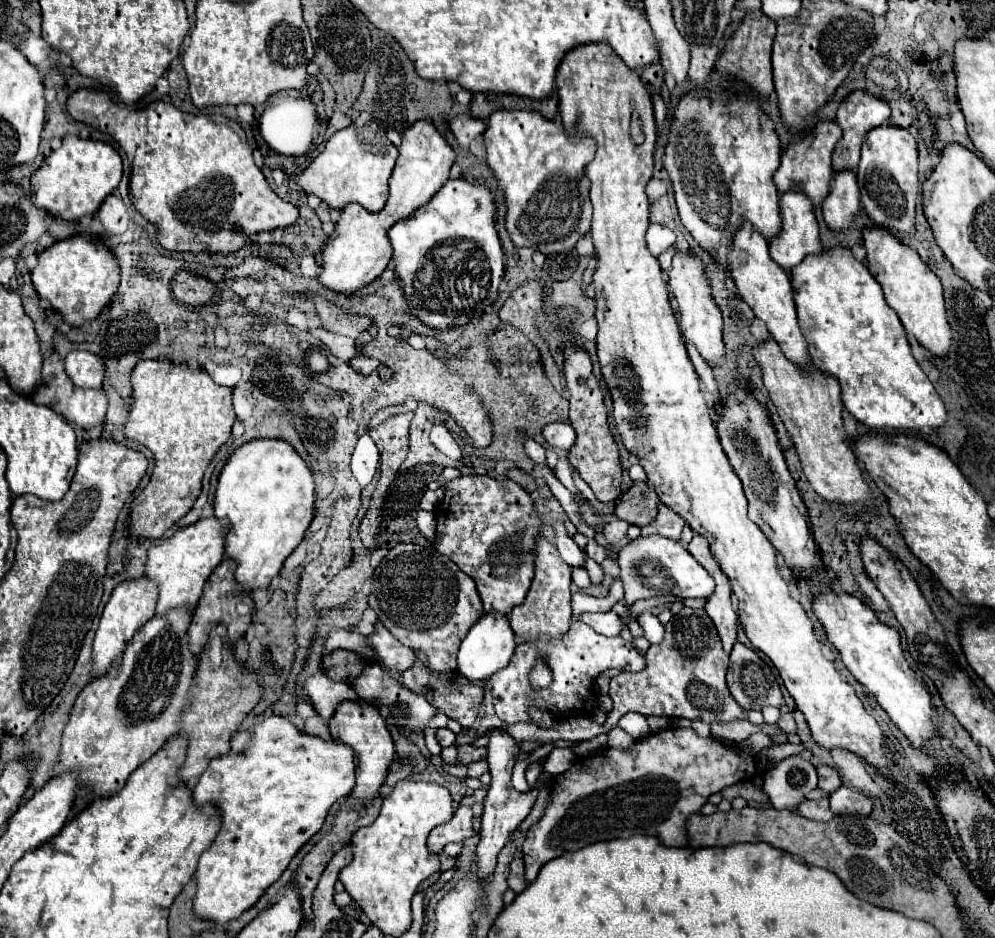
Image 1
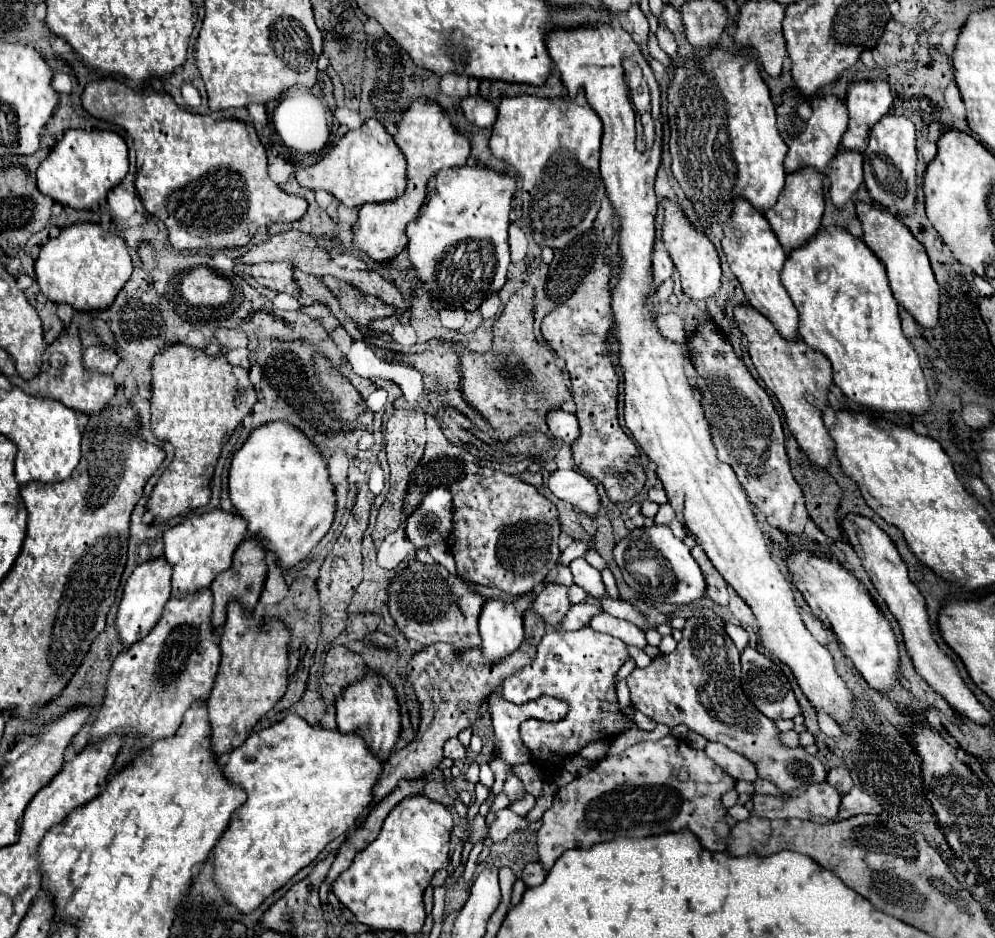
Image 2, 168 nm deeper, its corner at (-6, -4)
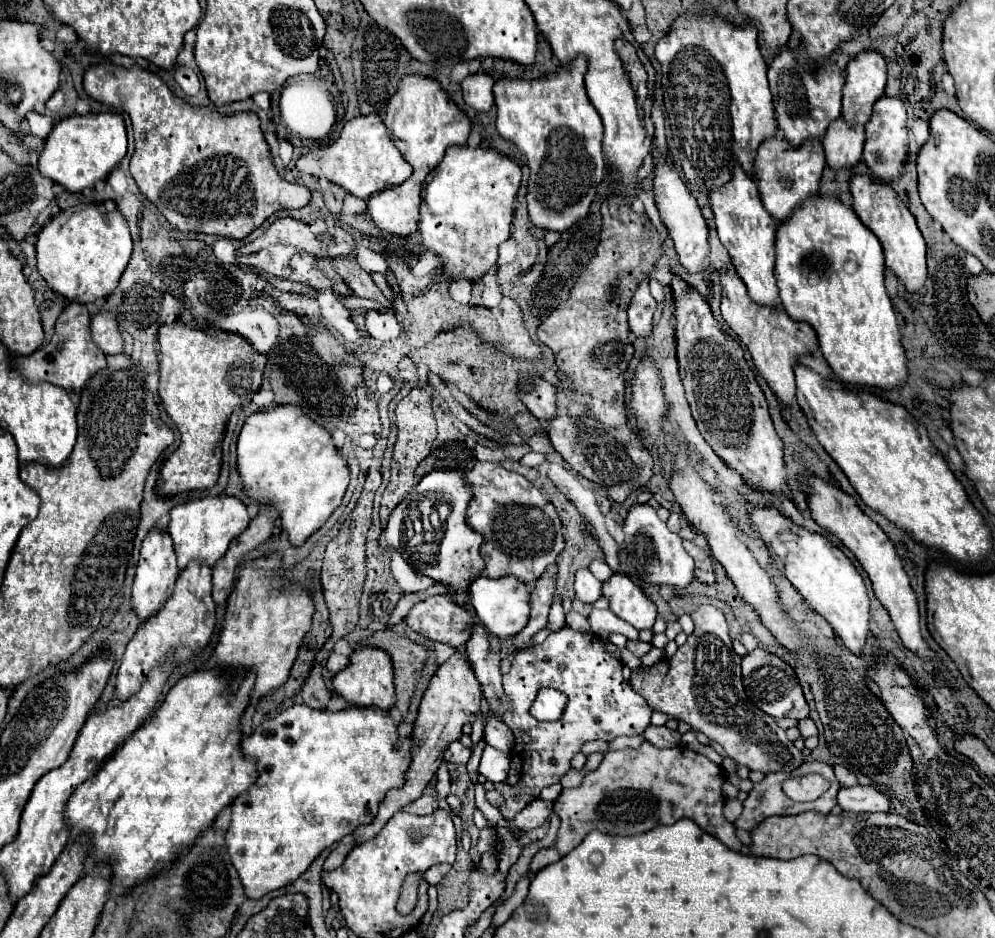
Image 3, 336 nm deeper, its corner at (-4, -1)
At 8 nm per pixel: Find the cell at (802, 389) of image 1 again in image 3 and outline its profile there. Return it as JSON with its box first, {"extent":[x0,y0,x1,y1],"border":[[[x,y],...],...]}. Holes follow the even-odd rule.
{"extent":[721,272,819,412],"border":[[[737,272],[721,274],[721,286],[723,286],[723,300],[721,300],[723,320],[731,326],[731,330],[747,346],[757,372],[765,378],[769,388],[775,392],[777,400],[783,402],[789,412],[791,402],[795,402],[795,374],[793,374],[793,370],[799,364],[799,356],[813,354],[819,348],[815,330],[805,322],[791,320],[787,316],[787,312],[783,312],[783,310],[771,310],[771,308],[755,304],[747,296],[747,288],[741,282],[741,278],[737,276]]]}

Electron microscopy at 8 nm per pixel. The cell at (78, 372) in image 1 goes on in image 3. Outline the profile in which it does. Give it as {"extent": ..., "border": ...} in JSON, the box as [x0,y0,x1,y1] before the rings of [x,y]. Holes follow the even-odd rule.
{"extent":[91,312,123,356],"border":[[[99,312],[91,320],[91,336],[93,342],[103,350],[105,356],[123,352],[123,338],[117,330],[117,322],[109,312]]]}

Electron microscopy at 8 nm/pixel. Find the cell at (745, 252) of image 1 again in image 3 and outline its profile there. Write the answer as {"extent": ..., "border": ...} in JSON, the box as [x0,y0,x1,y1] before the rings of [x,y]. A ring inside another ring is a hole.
{"extent":[709,168,779,310],"border":[[[735,168],[729,184],[713,190],[709,198],[711,198],[711,206],[715,214],[719,240],[729,252],[739,278],[747,286],[749,296],[753,298],[753,302],[761,306],[767,306],[773,310],[779,308],[779,288],[773,276],[777,222],[773,222],[769,212],[763,208],[755,180],[751,180],[741,168]]]}

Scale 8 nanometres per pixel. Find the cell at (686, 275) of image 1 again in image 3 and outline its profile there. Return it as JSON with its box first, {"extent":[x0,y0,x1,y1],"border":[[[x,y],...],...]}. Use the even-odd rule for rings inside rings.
{"extent":[653,150,709,274],"border":[[[653,150],[653,160],[655,160],[655,180],[653,180],[653,192],[655,192],[655,204],[659,208],[661,220],[669,230],[669,238],[675,244],[677,258],[681,266],[689,274],[697,274],[703,268],[703,262],[709,256],[709,230],[705,224],[705,218],[701,216],[701,210],[693,198],[693,194],[687,190],[683,184],[681,176],[677,170],[671,166],[671,160],[661,156],[657,150]]]}

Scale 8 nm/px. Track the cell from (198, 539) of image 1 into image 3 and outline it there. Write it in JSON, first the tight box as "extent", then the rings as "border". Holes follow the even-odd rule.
{"extent":[167,496,251,572],"border":[[[203,496],[187,504],[175,506],[171,510],[171,522],[167,532],[173,538],[179,572],[183,572],[189,562],[203,562],[213,568],[215,562],[225,556],[231,540],[235,540],[249,522],[251,518],[245,504],[235,496]]]}

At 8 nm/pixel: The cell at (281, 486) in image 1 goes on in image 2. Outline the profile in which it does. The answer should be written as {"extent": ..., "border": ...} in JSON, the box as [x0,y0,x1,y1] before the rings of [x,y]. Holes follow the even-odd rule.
{"extent":[229,421,337,569],"border":[[[271,421],[257,429],[253,429],[243,443],[243,447],[233,455],[231,469],[229,469],[229,495],[239,511],[239,515],[249,523],[249,535],[261,539],[267,551],[273,551],[279,561],[281,569],[291,569],[293,565],[301,563],[309,551],[325,537],[329,531],[335,509],[337,497],[333,483],[329,481],[329,469],[323,461],[319,449],[299,431],[295,425],[287,421]]]}

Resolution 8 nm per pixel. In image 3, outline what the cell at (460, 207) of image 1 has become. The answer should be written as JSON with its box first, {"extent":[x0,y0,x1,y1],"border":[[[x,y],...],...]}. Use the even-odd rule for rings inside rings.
{"extent":[419,148,521,282],"border":[[[449,148],[425,184],[419,218],[421,244],[443,262],[443,276],[451,282],[479,282],[499,260],[499,244],[509,240],[513,202],[521,184],[521,168],[507,156],[485,148]]]}

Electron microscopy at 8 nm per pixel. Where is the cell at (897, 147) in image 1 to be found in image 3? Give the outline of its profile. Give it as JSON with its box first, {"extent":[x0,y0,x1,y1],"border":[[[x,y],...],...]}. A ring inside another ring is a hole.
{"extent":[863,96,907,182],"border":[[[883,96],[877,100],[873,108],[873,116],[865,126],[867,138],[865,138],[865,148],[863,148],[863,162],[871,170],[877,182],[893,182],[901,176],[903,164],[907,158],[907,116],[905,116],[905,104],[899,98],[889,98]]]}

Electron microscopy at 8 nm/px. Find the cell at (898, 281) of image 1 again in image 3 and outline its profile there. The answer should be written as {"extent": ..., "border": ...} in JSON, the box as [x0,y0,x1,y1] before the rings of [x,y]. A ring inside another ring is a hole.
{"extent":[851,176,927,294],"border":[[[853,176],[851,178],[851,196],[853,196],[853,210],[859,220],[879,238],[881,246],[885,246],[885,264],[887,268],[903,282],[909,294],[921,290],[927,282],[927,262],[925,262],[925,240],[915,224],[913,214],[909,214],[903,200],[897,192],[887,186],[871,180],[869,176]]]}

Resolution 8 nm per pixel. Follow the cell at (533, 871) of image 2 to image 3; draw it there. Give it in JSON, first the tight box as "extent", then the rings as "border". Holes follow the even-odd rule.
{"extent":[529,848,561,874],"border":[[[543,848],[543,850],[539,850],[539,852],[533,856],[531,864],[529,864],[531,874],[537,874],[537,872],[539,872],[539,870],[543,870],[545,866],[549,866],[549,864],[557,862],[559,858],[561,858],[561,856],[555,852],[555,848]]]}

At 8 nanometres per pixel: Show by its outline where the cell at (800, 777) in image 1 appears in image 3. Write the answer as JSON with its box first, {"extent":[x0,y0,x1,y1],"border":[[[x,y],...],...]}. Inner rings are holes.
{"extent":[629,604,805,774],"border":[[[703,604],[691,614],[691,618],[693,618],[695,630],[693,630],[693,634],[687,636],[687,642],[677,648],[675,656],[661,658],[657,664],[653,664],[649,668],[645,668],[645,666],[635,668],[631,672],[631,680],[629,680],[631,688],[637,694],[641,694],[653,710],[663,712],[669,718],[683,720],[693,730],[699,730],[707,738],[719,742],[725,748],[727,756],[735,758],[739,764],[747,766],[749,770],[759,770],[763,774],[769,774],[769,772],[787,772],[789,774],[795,768],[799,768],[805,762],[803,752],[795,748],[795,744],[787,738],[785,730],[777,726],[775,718],[761,712],[745,694],[745,688],[741,682],[741,656],[737,656],[731,648],[731,636],[729,636],[723,612],[717,610],[715,606]]]}

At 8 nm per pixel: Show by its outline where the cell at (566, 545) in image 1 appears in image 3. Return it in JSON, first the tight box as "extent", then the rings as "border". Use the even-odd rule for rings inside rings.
{"extent":[575,568,603,604],"border":[[[579,568],[577,576],[575,576],[575,594],[579,600],[593,604],[603,592],[601,592],[603,584],[589,572],[589,568]]]}

